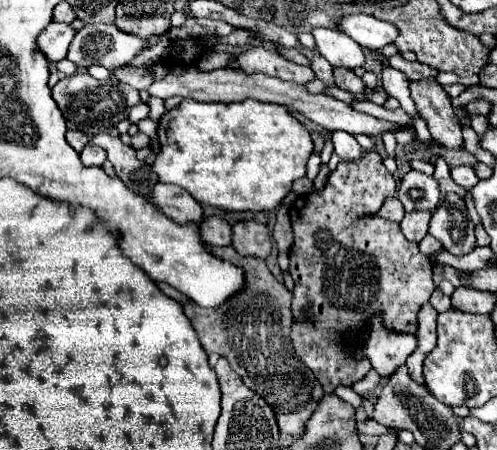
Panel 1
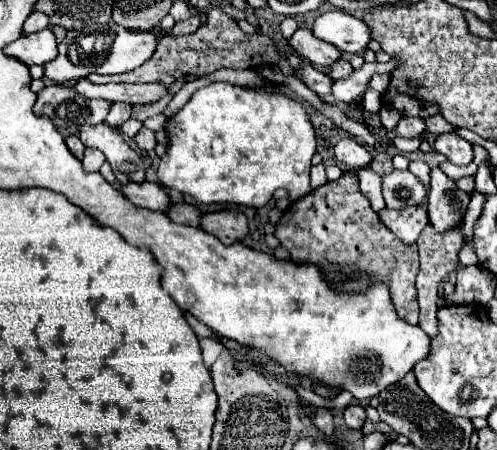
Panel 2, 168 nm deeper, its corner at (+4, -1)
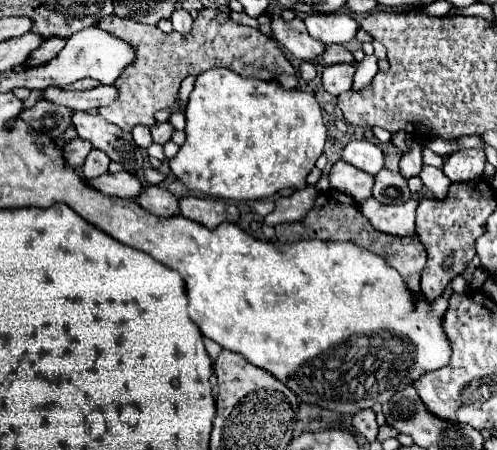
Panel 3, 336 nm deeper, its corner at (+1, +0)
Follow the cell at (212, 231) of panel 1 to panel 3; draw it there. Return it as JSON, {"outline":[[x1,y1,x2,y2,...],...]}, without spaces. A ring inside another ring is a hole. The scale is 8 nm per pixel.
{"outline":[[144,185,142,193,134,201,158,217,178,215,178,199,166,189,160,189,156,185]]}

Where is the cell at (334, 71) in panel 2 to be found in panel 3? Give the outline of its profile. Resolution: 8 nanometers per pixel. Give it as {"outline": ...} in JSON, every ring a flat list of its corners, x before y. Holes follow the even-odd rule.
{"outline":[[326,45,322,65,334,65,334,63,354,63,354,57,344,45]]}

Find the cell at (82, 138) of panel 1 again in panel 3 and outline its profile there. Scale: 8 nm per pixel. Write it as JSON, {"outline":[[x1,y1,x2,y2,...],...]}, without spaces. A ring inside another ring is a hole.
{"outline":[[76,137,76,139,68,141,68,143,64,145,64,149,62,149,62,151,64,151,64,161,66,161,66,165,72,167,72,169,82,169,84,159,86,159,86,155,90,153,90,149,92,149,92,143,86,141,86,139]]}

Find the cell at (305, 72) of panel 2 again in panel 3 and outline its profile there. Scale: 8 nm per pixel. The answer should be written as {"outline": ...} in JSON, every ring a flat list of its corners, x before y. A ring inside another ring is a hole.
{"outline":[[336,63,330,67,324,67,322,73,322,83,324,89,332,95,340,95,352,87,352,77,356,73,354,63]]}

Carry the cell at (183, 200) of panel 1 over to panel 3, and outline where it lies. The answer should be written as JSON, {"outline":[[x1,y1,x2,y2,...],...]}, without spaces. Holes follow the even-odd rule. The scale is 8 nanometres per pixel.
{"outline":[[120,171,120,173,106,173,100,175,96,179,86,179,84,183,104,195,110,197,122,197,122,199,134,199,134,195,138,195,138,191,142,191,142,183,138,181,136,175,130,175,128,171]]}

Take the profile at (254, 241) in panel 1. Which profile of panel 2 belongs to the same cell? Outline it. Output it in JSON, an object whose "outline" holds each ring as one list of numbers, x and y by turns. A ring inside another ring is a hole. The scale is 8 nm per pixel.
{"outline":[[237,208,203,214,203,230,215,234,225,246,233,242,241,242,249,234,247,218]]}

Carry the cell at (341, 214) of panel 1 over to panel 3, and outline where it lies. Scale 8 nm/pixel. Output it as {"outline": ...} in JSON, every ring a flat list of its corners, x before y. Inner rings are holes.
{"outline":[[326,191,326,193,320,193,312,211,306,215,304,221,296,223,300,229,304,231,296,231,294,227,296,225,290,225,290,223,284,223,284,225,278,225,276,227,276,239,280,243,294,243,298,239,322,239,322,241,352,241,380,257,384,257,400,275,402,279,406,281,406,285,418,293,420,291,420,273,424,269,424,263,426,263,426,249,424,245,420,243,418,237,392,237,392,235,386,235,386,233,380,233,380,231,374,231,374,227,370,227,370,221,358,211,356,203,354,201,348,201,350,205,346,203,336,203,340,193,336,191]]}

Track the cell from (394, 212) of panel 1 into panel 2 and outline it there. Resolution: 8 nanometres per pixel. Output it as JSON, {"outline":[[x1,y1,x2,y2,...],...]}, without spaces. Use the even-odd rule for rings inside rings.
{"outline":[[361,168,357,174,359,182,361,182,361,192,369,198,371,206,375,212,381,212,387,208,385,200,383,200,383,192,381,192,381,176,377,176,371,168]]}

